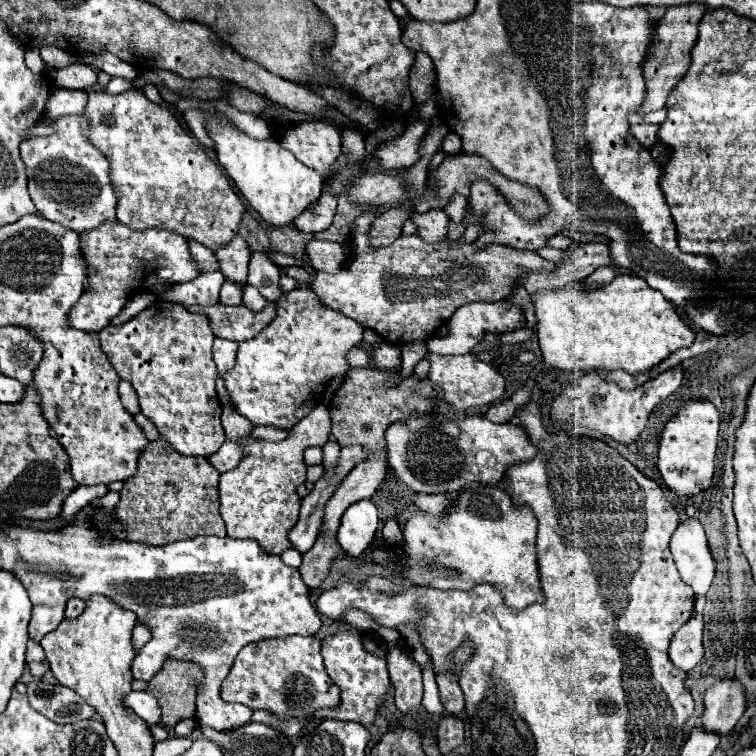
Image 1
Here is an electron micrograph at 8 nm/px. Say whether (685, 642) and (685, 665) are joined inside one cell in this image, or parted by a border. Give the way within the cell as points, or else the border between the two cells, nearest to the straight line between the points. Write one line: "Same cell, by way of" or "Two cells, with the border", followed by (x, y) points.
Same cell, by way of (678, 659)

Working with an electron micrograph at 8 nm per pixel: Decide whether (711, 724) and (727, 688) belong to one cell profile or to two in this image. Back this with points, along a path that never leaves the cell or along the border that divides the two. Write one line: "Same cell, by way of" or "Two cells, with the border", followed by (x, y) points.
Same cell, by way of (711, 723)

